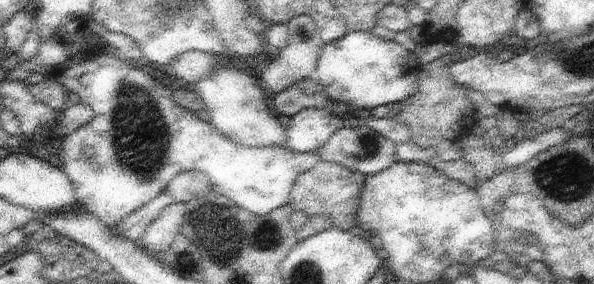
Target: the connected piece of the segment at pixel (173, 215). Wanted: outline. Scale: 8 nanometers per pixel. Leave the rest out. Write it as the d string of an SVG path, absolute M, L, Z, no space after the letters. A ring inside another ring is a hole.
M177 202L168 206L159 214L157 220L153 220L147 227L145 236L140 237L140 244L154 254L155 252L165 252L177 236L182 233L181 227L187 216L187 204Z

